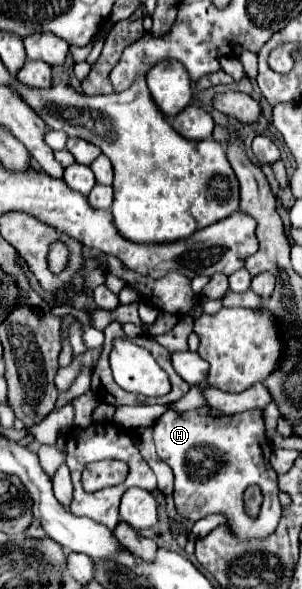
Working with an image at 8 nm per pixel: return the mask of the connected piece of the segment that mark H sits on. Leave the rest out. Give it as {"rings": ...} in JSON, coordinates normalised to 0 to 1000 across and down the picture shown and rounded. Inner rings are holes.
{"rings":[[[689,689],[649,693],[636,699],[550,699],[523,710],[523,720],[510,720],[510,750],[517,750],[523,774],[576,801],[576,856],[583,856],[583,866],[603,879],[616,879],[629,886],[656,886],[682,873],[735,873],[748,879],[742,893],[795,920],[834,917],[834,913],[868,917],[914,900],[914,893],[934,879],[934,859],[927,859],[927,849],[921,849],[927,829],[921,829],[921,805],[894,791],[901,761],[881,747],[861,693],[788,699],[788,703],[768,703],[768,706],[715,703],[715,699],[702,703],[702,693],[689,693]],[[828,822],[854,822],[861,832],[868,832],[868,842],[874,842],[854,883],[821,879],[815,869],[808,869],[801,839]]]}

